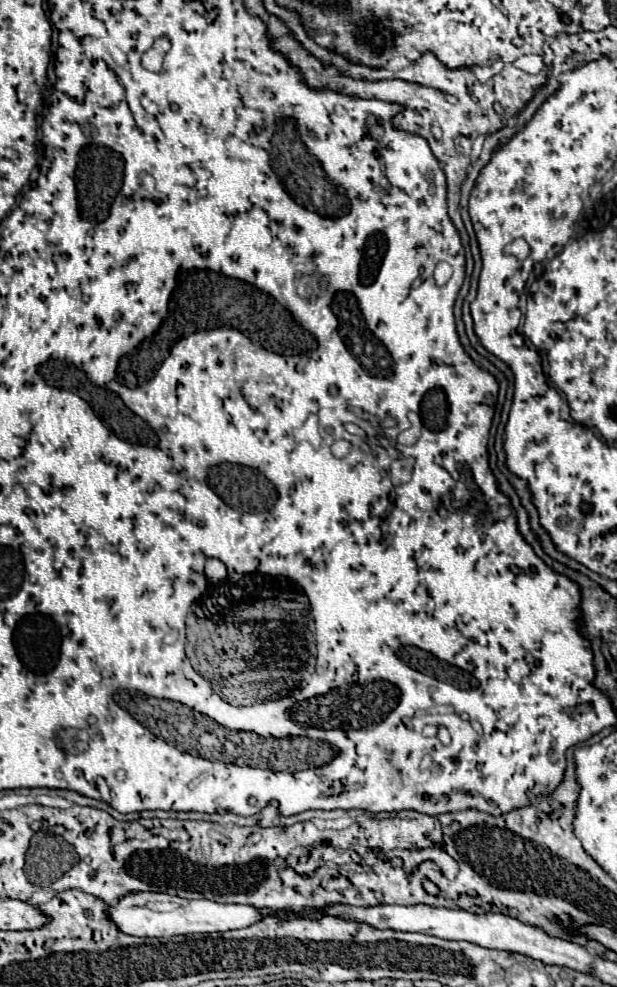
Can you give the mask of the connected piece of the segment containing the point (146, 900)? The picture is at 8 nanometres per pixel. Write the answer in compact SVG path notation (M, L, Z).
M129 892L117 900L117 904L107 906L107 916L111 922L129 936L177 936L177 934L195 934L195 932L223 932L233 928L243 928L257 922L263 914L271 910L257 910L253 906L239 904L217 904L209 900L187 900L161 892Z

